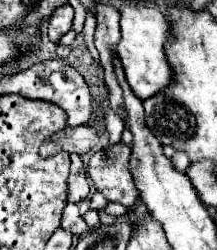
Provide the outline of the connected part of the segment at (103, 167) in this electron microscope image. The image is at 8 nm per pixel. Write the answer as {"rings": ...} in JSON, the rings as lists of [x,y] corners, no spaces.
{"rings":[[[118,143],[94,153],[88,161],[88,175],[96,189],[108,199],[126,207],[136,201],[136,185],[130,173],[130,147]]]}

